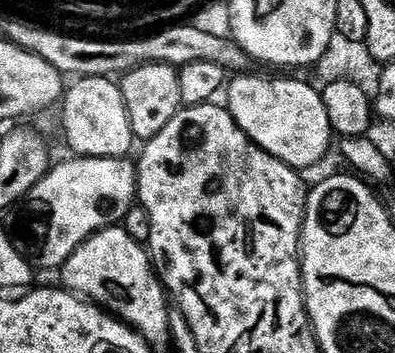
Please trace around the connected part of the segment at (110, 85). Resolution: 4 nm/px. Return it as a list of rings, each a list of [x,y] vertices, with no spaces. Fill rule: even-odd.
[[[109,75],[84,76],[67,87],[61,101],[62,128],[70,143],[71,153],[79,157],[108,159],[110,157],[129,157],[130,147],[136,144],[132,122],[128,118],[128,106],[124,106],[121,87]]]

